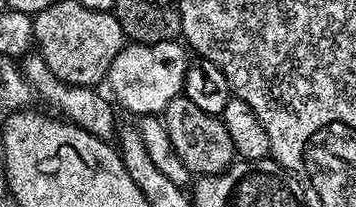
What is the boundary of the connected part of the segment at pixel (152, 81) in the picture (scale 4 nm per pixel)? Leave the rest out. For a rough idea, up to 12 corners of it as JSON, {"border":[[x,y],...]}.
{"border":[[179,40],[128,43],[106,85],[126,112],[160,115],[183,94]]}

